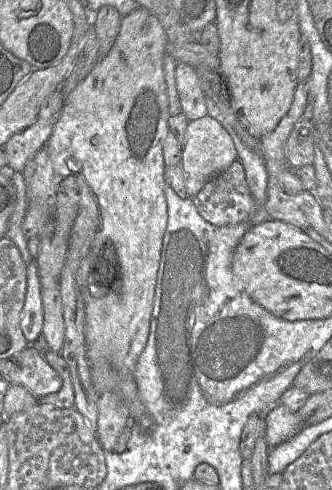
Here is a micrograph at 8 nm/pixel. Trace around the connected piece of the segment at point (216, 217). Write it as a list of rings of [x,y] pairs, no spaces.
[[[237,159],[225,171],[208,180],[192,200],[202,218],[220,227],[246,222],[257,210],[246,182],[244,167]]]

